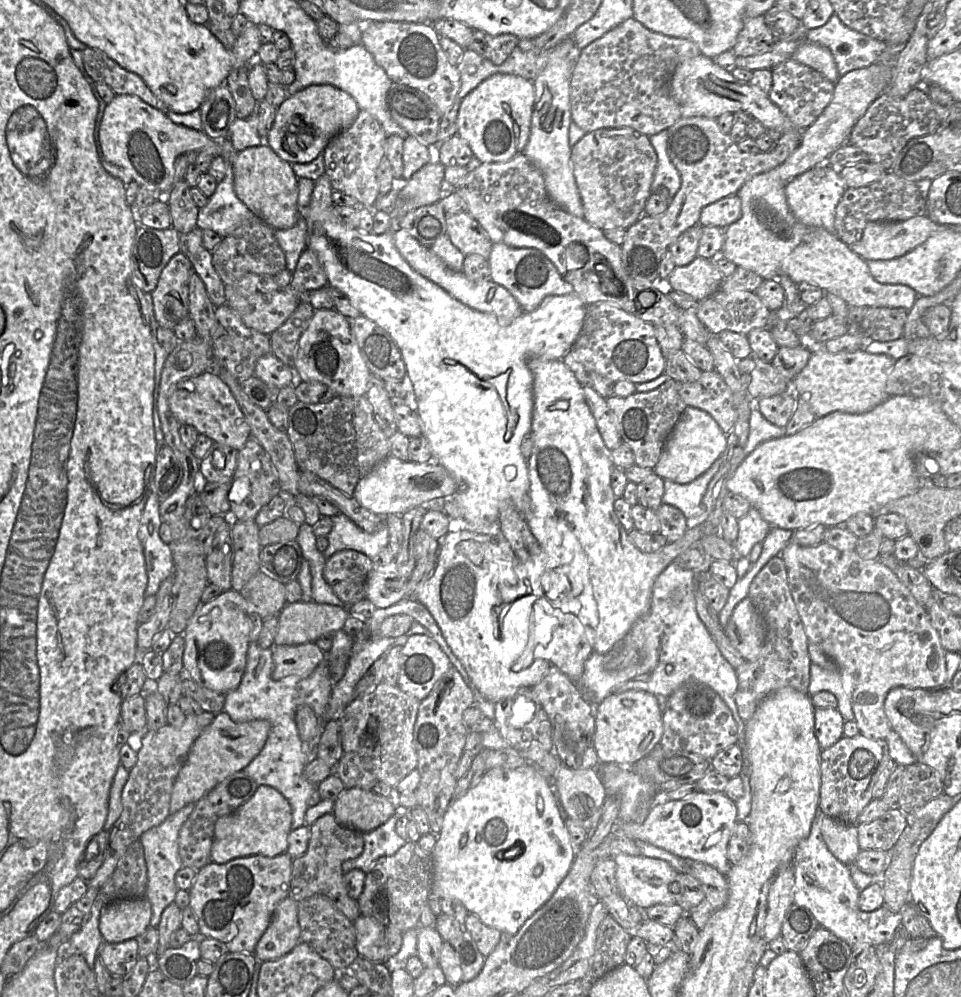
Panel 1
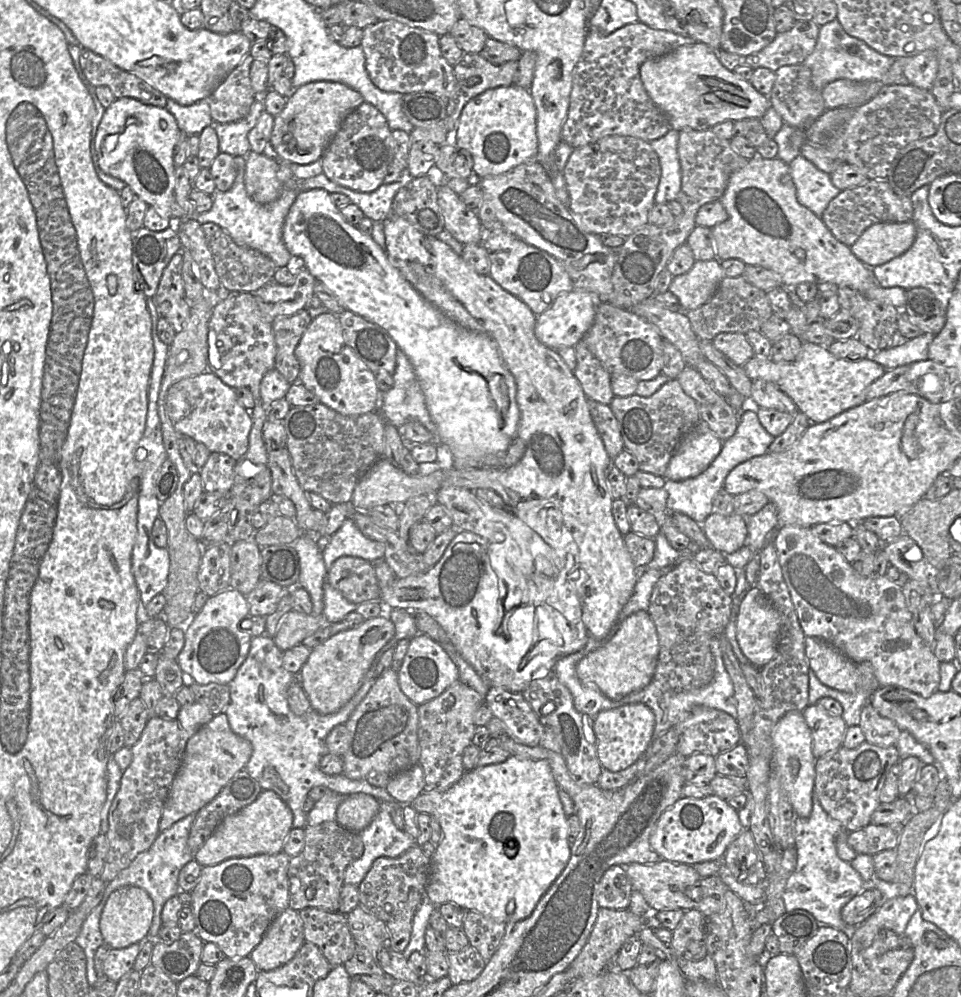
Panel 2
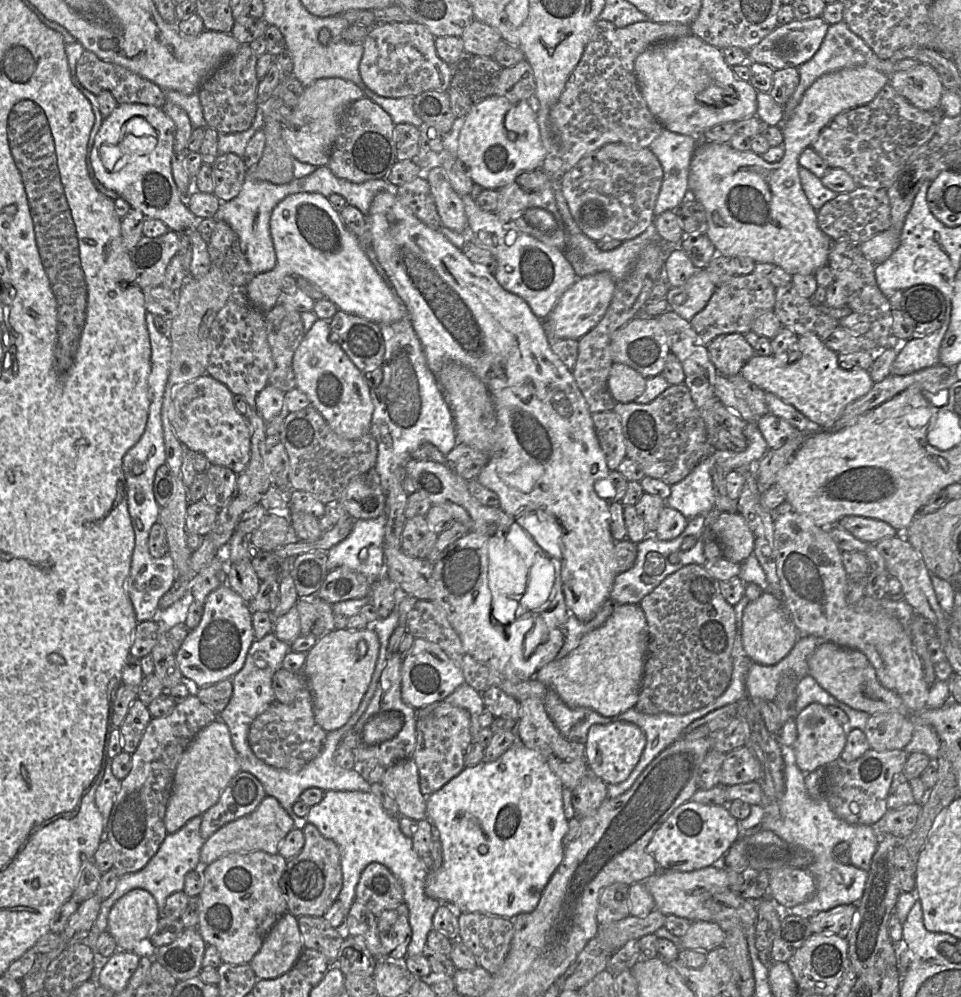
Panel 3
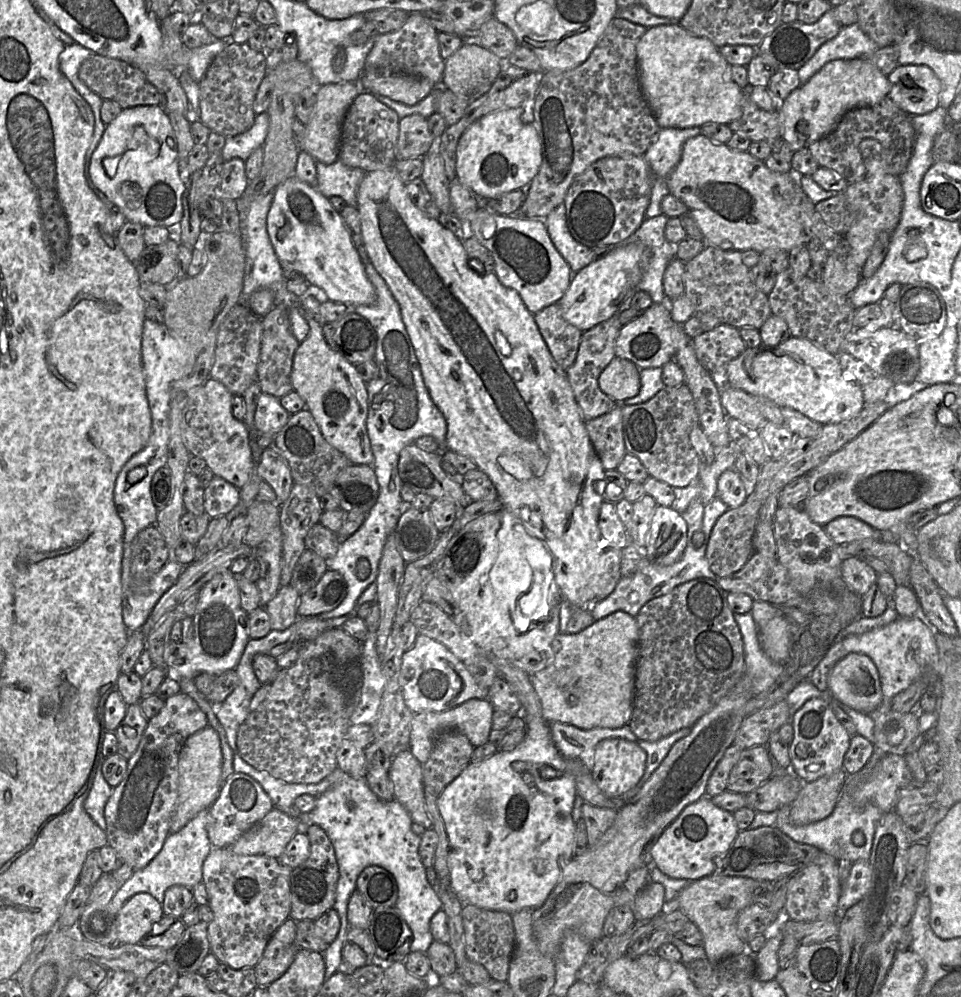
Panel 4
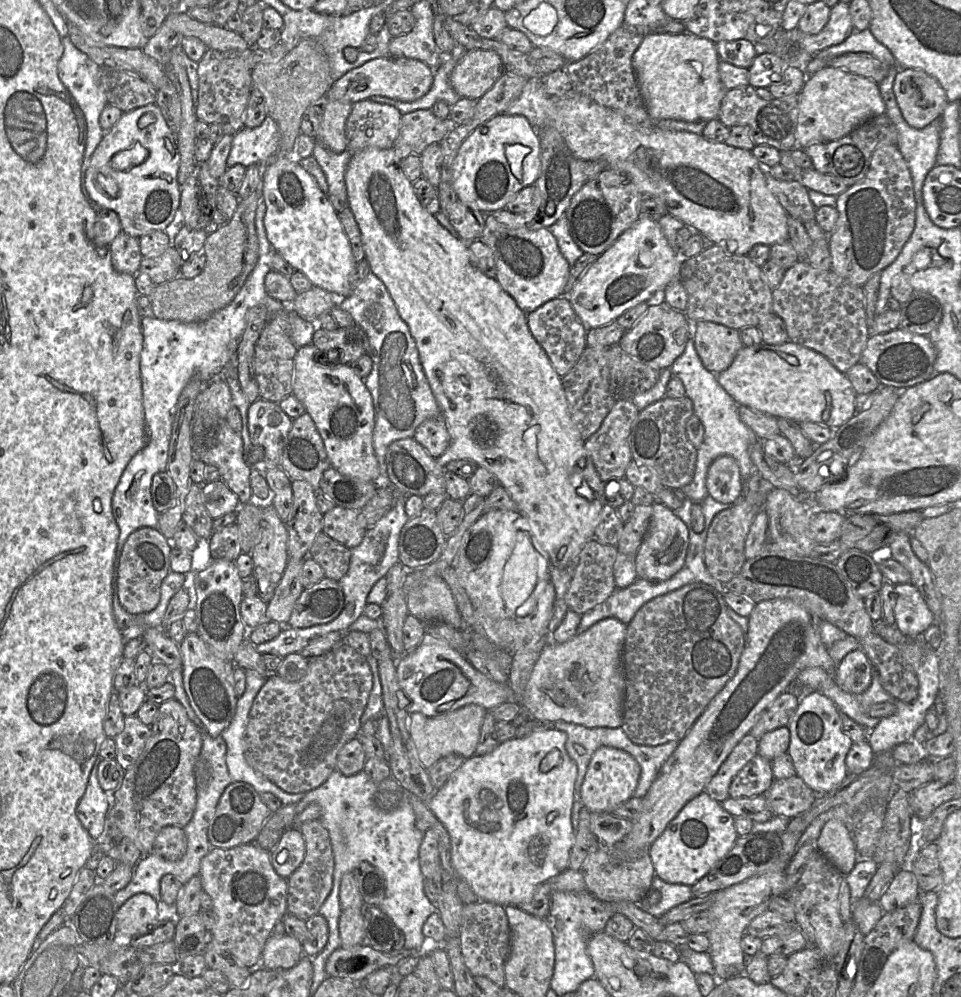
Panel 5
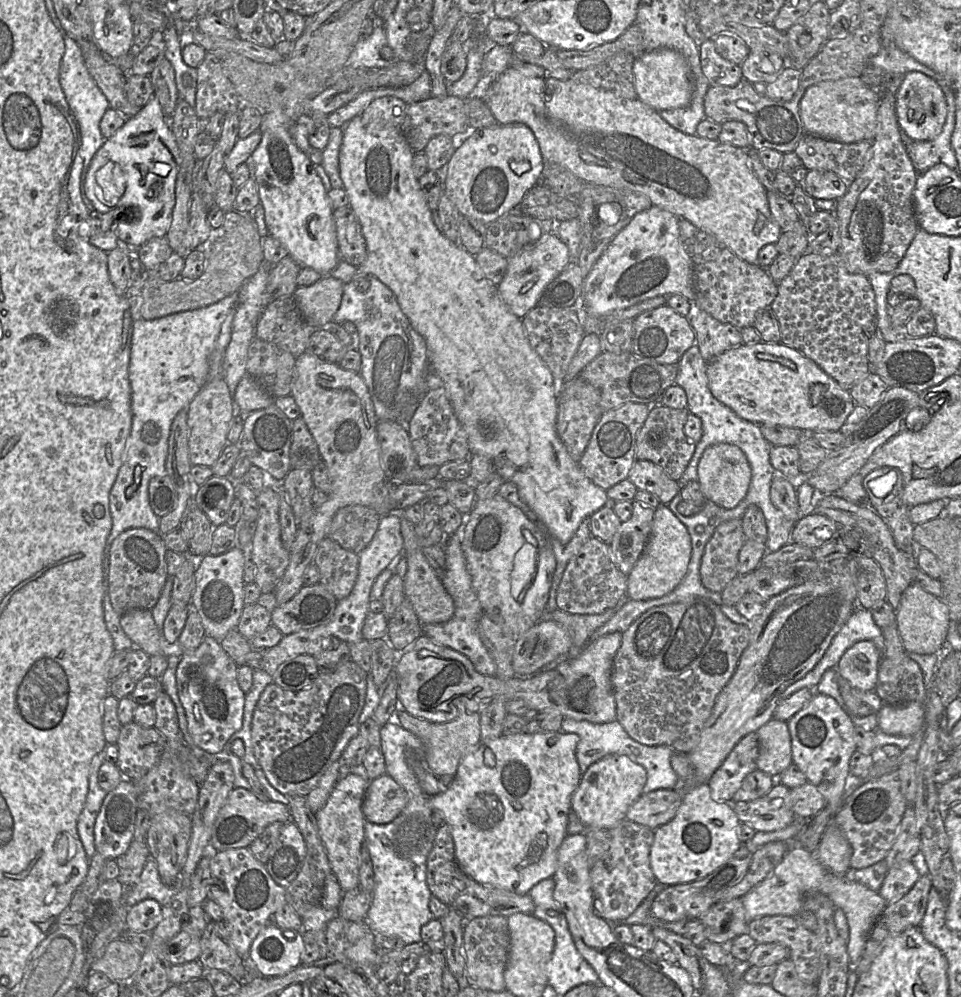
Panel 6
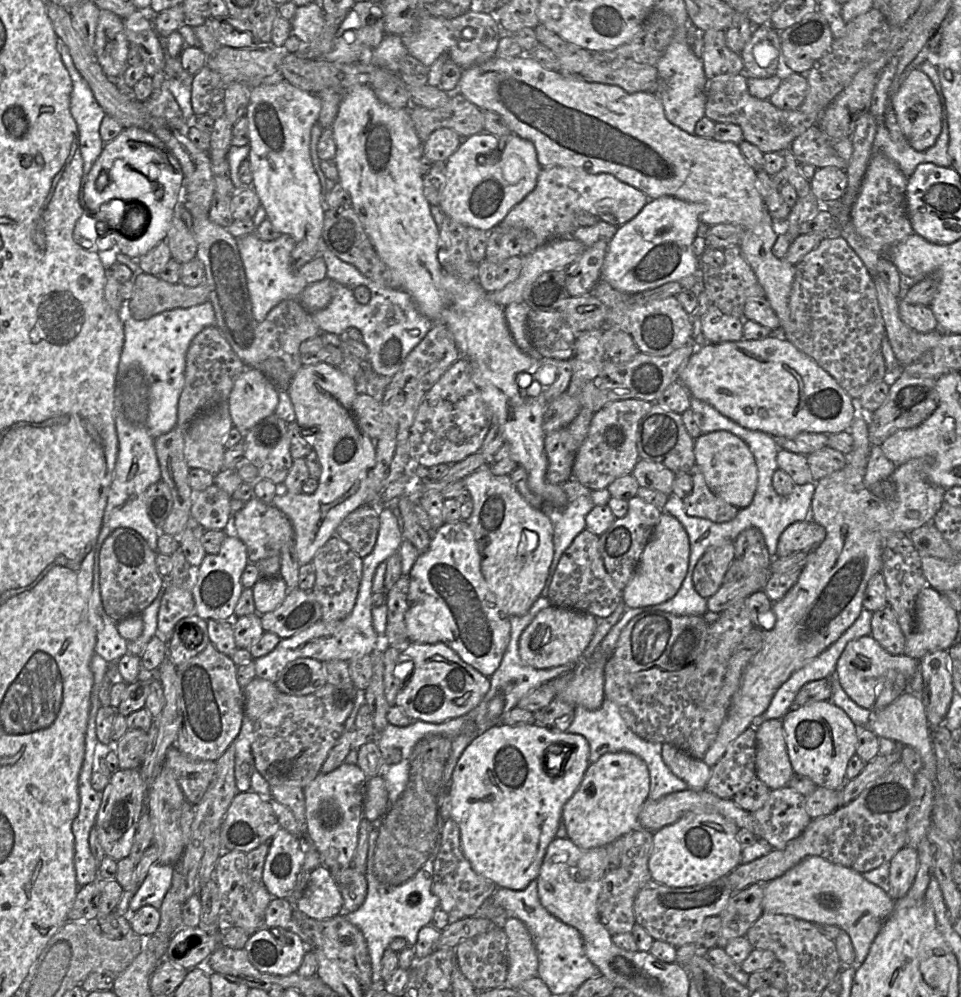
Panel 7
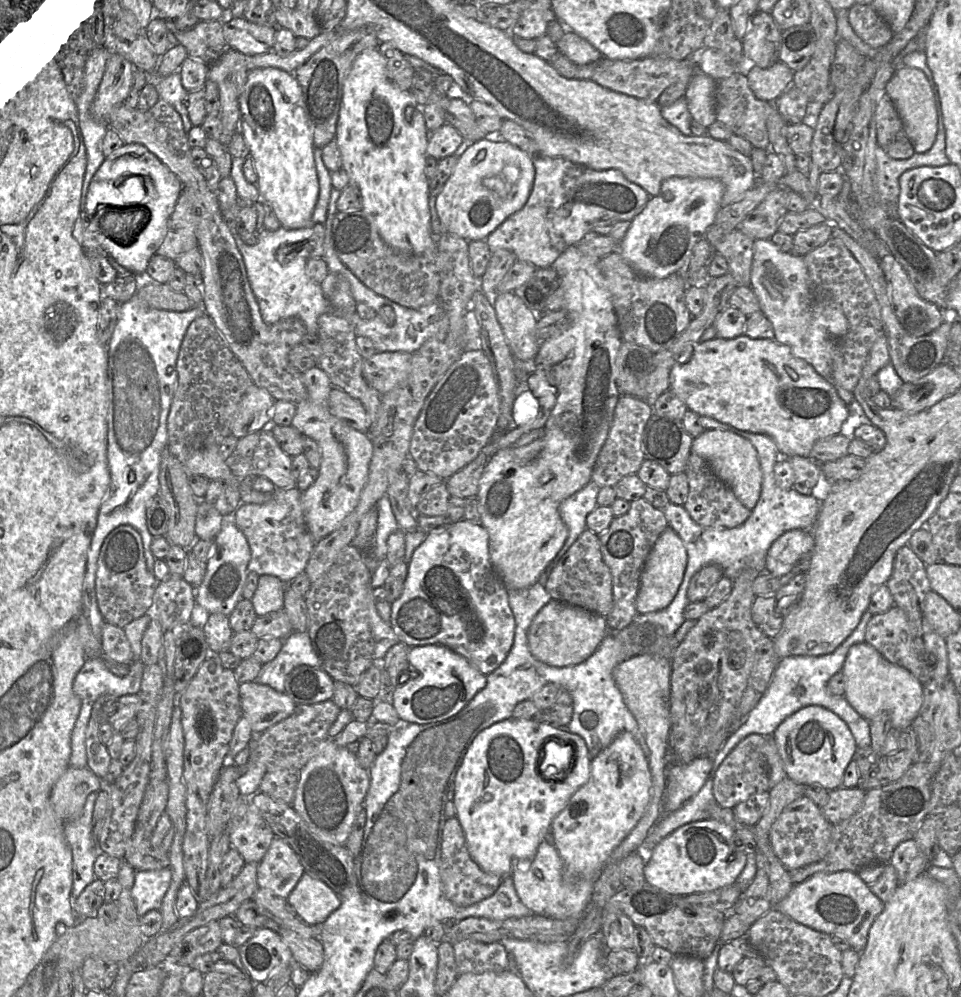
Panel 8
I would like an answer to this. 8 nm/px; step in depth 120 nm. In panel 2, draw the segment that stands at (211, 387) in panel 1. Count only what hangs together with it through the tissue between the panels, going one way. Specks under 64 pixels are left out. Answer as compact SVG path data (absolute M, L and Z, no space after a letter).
M208 369L198 376L188 377L173 384L168 390L166 411L176 432L204 444L211 452L224 453L235 460L240 459L248 449L253 422L250 412L238 403L234 390Z

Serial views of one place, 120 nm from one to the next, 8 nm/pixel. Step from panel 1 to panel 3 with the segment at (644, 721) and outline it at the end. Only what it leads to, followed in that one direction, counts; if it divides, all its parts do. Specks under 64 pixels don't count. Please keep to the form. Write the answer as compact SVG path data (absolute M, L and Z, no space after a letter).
M616 721L607 725L593 724L586 742L586 763L590 771L606 784L625 781L636 767L646 746L646 735L636 724Z

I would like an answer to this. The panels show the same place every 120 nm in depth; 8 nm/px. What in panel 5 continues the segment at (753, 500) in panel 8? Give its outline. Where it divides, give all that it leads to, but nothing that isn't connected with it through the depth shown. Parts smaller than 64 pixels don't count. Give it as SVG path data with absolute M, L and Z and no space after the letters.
M728 455L719 456L710 464L706 487L708 495L724 504L734 504L742 497L742 477L737 461Z

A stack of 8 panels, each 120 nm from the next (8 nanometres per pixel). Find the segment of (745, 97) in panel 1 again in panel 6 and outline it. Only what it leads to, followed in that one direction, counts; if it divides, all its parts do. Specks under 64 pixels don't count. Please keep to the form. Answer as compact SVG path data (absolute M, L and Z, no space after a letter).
M673 49L646 51L635 59L633 74L638 98L656 111L686 107L691 100L693 83L688 65Z

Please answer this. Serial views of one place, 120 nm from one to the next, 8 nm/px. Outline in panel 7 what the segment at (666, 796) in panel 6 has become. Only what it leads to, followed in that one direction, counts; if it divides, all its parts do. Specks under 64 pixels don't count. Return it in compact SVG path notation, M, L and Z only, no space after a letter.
M707 789L703 791L686 790L675 792L658 800L647 799L639 813L638 824L644 829L655 832L666 826L674 824L682 817L690 813L717 813L733 822L739 829L747 829L757 839L761 839L759 837L759 827L757 826L751 813L741 809L733 802L733 800L720 799L710 793Z

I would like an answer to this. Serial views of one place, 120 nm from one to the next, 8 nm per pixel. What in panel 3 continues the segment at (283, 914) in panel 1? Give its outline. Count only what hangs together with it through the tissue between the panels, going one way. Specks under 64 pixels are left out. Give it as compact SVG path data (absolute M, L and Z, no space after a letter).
M287 911L249 964L258 979L275 979L293 968L303 949L298 918Z

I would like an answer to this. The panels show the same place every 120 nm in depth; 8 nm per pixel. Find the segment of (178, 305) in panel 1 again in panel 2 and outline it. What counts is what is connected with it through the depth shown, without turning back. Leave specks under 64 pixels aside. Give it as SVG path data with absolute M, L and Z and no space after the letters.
M176 253L164 269L157 292L153 296L156 308L162 302L172 302L180 298L185 298L182 262L182 253Z

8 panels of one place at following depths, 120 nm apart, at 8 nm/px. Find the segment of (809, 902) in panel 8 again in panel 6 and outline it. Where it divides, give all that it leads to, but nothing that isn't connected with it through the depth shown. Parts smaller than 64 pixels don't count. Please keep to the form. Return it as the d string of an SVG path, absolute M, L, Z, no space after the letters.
M801 847L789 849L773 872L741 899L750 922L763 916L795 917L801 911L805 911L804 895L809 891L818 891L827 895L835 907L845 913L850 932L847 942L848 958L857 967L869 934L888 903L879 891L871 890L845 876L833 874L818 861L815 853Z

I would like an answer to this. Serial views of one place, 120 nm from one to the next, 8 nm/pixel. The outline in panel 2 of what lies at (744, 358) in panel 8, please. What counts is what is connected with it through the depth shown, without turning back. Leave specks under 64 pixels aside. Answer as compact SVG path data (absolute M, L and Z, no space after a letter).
M792 304L785 320L789 323L791 332L802 340L797 358L791 363L776 363L770 357L754 355L743 366L747 376L752 381L760 379L777 384L811 423L826 422L865 403L868 387L882 377L886 370L869 357L855 362L839 359L828 348L804 340L804 333L810 322L796 305Z

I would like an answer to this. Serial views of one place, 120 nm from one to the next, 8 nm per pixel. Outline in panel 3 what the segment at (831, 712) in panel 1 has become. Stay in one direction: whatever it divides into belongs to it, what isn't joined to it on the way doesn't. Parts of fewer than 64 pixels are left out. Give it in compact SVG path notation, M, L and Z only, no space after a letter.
M811 703L795 717L797 739L792 747L794 759L805 774L823 770L841 757L844 750L848 728L842 726L827 710L818 703Z

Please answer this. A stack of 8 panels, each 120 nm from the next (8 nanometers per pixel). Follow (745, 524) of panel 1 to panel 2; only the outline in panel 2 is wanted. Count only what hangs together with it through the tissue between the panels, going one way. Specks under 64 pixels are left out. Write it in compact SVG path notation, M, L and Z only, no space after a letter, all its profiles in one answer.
M769 502L756 514L746 517L746 524L748 533L744 546L750 548L753 552L759 553L768 542L769 536L773 534L779 527L776 506Z

